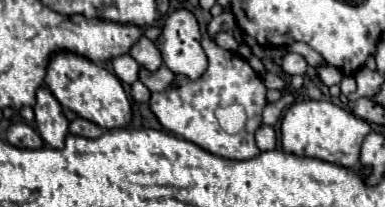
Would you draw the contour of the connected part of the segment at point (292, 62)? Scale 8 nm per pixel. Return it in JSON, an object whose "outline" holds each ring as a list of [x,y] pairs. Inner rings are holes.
{"outline":[[[287,51],[287,53],[283,55],[281,69],[283,69],[285,73],[289,73],[289,75],[305,75],[305,71],[307,71],[307,61],[305,61],[303,55]]]}

